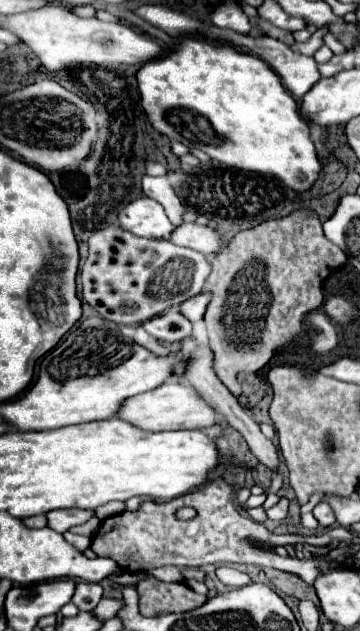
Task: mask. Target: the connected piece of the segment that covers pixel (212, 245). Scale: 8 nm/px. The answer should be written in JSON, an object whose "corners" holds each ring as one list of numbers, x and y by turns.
{"corners":[[183,223,175,227,173,233,169,235,169,241,175,245,185,245,195,251,201,251,203,255,215,255,225,245,225,241,217,231,197,223]]}

